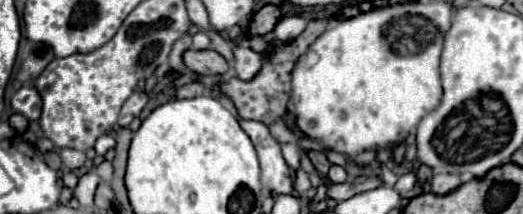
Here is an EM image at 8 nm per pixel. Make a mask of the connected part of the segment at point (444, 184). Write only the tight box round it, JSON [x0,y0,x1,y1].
[430,173,462,195]

